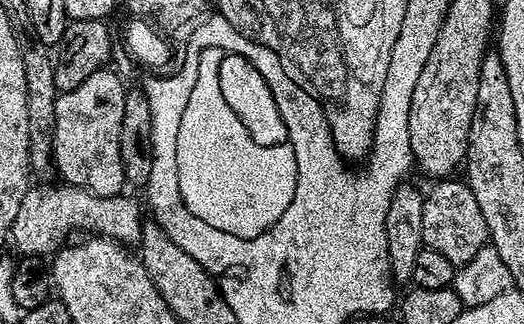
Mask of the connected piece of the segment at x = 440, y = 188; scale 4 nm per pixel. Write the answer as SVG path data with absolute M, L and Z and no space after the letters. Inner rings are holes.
M447 177L435 182L434 188L424 195L424 237L425 246L436 249L448 261L452 261L455 269L462 267L482 247L487 246L488 236L484 225L484 213L480 213L480 204L472 197L472 189L464 181L457 183L457 178Z

